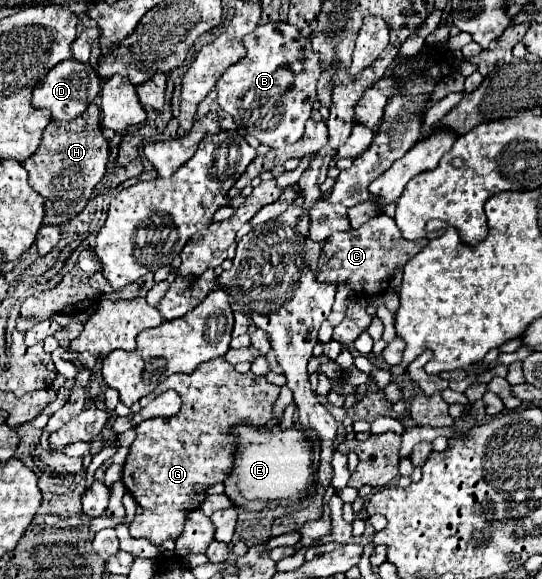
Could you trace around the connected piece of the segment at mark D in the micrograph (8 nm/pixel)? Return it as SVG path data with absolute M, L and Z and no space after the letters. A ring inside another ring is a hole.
M64 60L56 64L34 88L32 106L48 108L52 112L52 120L72 120L80 116L88 104L92 104L98 96L98 74L90 64L82 64L76 60Z

